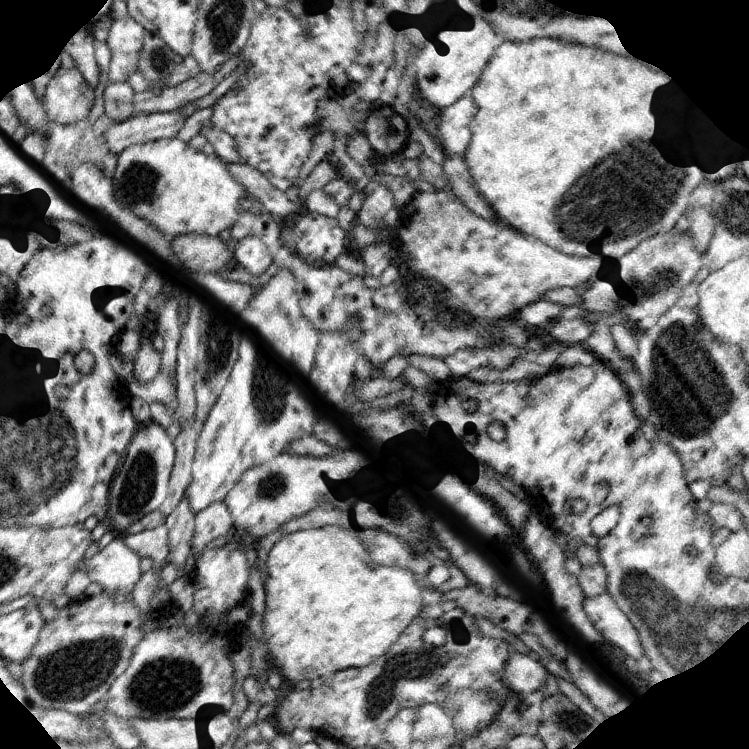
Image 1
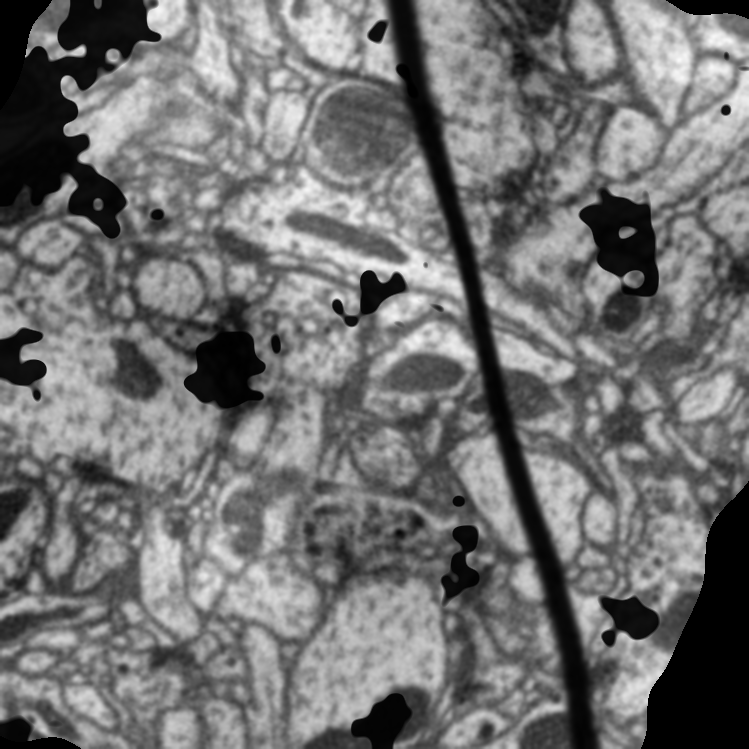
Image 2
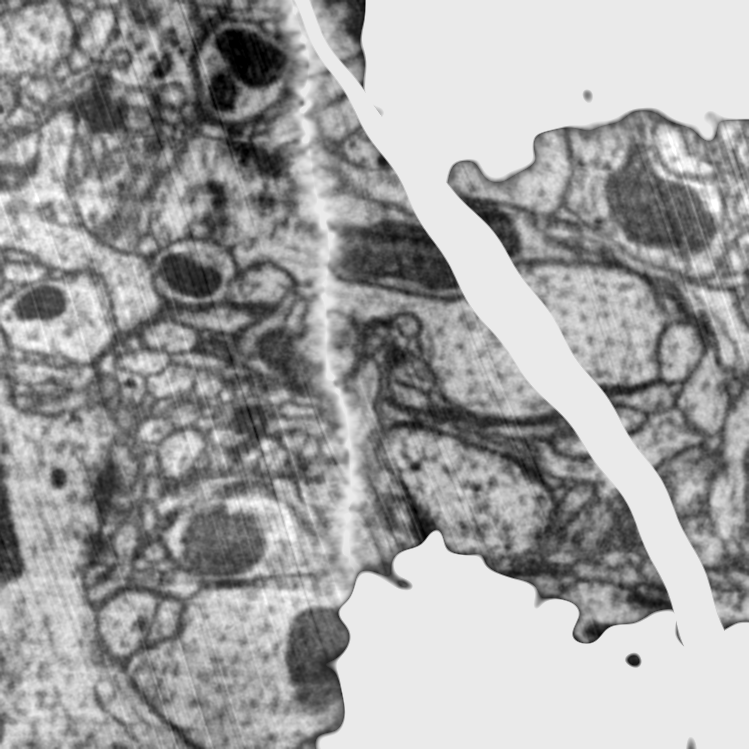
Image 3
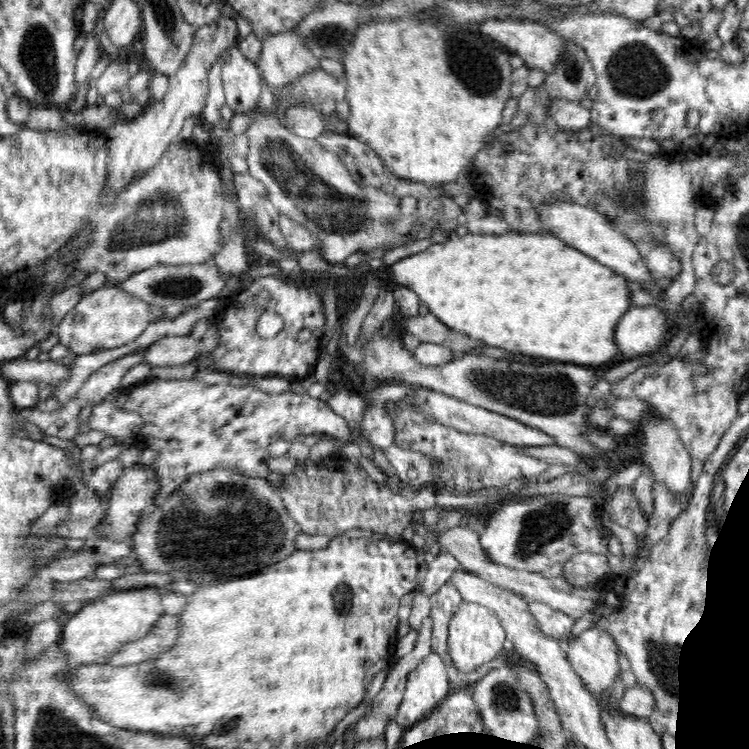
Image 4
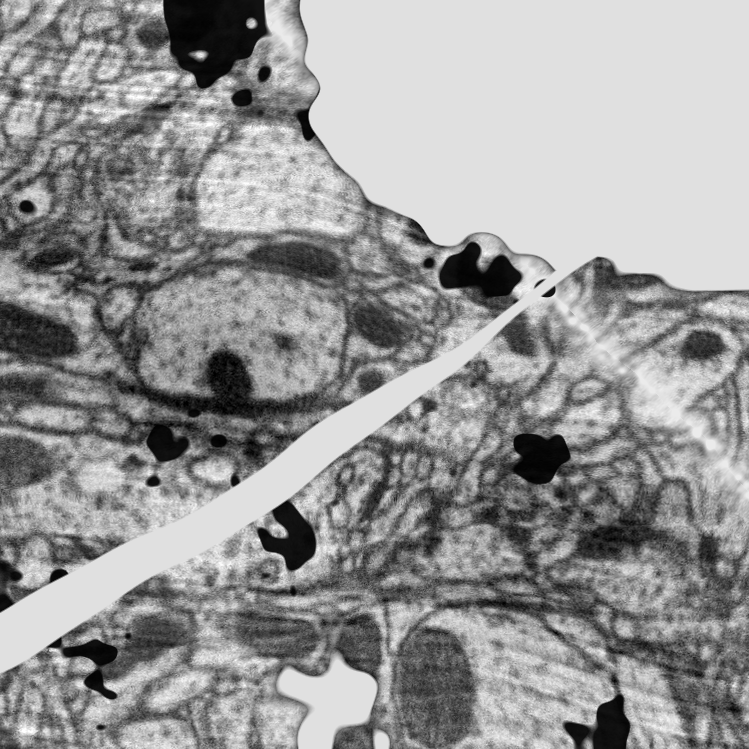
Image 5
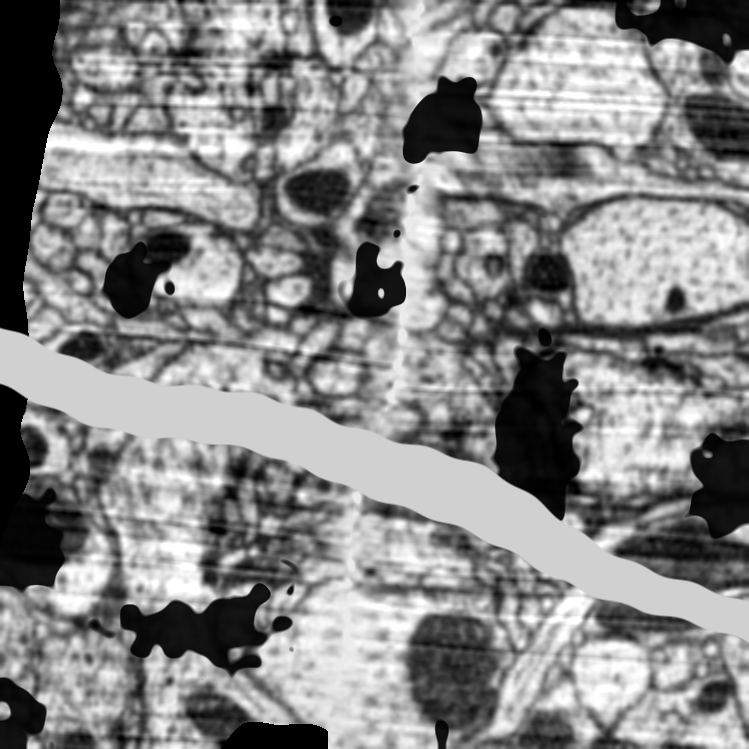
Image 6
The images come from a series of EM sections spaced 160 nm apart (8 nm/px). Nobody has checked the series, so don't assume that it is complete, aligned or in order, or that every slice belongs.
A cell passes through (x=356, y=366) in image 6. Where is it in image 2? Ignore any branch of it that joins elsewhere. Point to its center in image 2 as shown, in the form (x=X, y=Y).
(x=285, y=114)

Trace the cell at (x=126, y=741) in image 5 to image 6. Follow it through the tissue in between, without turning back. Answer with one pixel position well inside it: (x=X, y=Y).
(x=700, y=722)

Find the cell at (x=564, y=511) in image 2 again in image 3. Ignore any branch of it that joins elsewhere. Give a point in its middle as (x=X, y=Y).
(x=501, y=356)

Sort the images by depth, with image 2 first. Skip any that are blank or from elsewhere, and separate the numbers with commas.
2, 4, 3, 6, 1, 5

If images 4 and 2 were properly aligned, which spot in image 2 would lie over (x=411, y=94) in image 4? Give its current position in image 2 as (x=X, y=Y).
(x=373, y=655)

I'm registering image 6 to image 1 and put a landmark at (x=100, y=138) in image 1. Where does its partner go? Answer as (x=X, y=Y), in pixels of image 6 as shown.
(x=109, y=246)

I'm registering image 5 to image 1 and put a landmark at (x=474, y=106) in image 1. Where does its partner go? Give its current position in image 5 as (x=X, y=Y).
(x=592, y=667)

